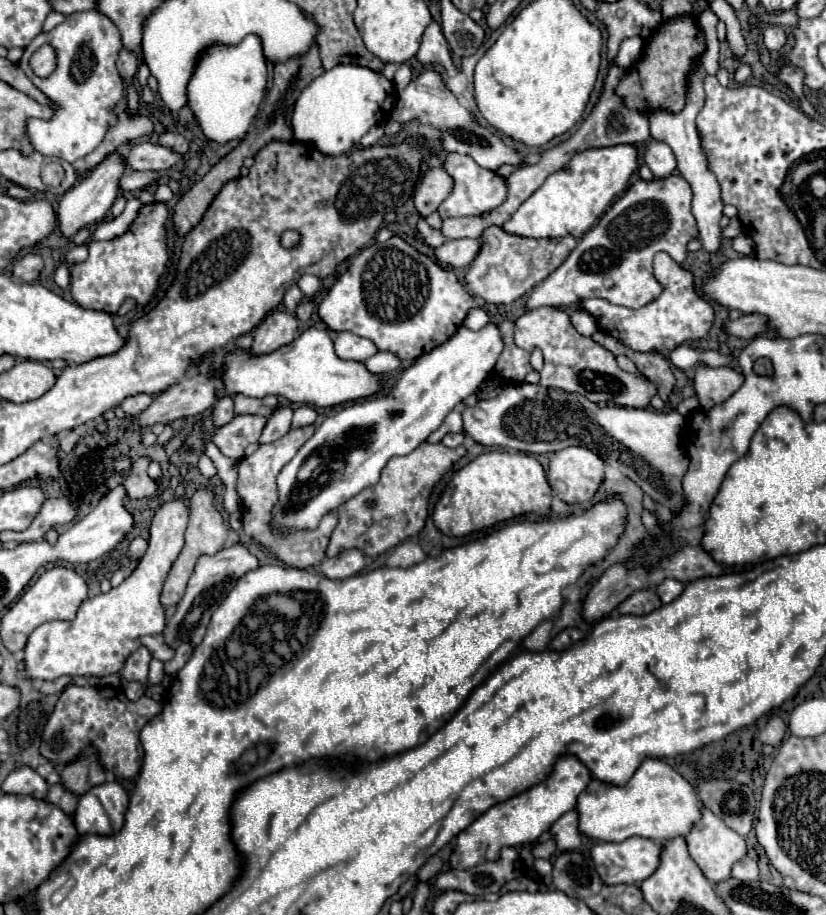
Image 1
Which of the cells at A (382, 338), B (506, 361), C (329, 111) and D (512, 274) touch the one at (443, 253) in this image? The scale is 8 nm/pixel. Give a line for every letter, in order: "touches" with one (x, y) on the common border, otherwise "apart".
A: touches (443, 266)
B: apart
C: apart
D: touches (475, 254)

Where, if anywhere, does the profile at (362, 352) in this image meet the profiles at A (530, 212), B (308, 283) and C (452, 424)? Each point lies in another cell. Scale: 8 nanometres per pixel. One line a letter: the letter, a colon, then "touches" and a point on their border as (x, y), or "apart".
A: apart
B: apart
C: apart

